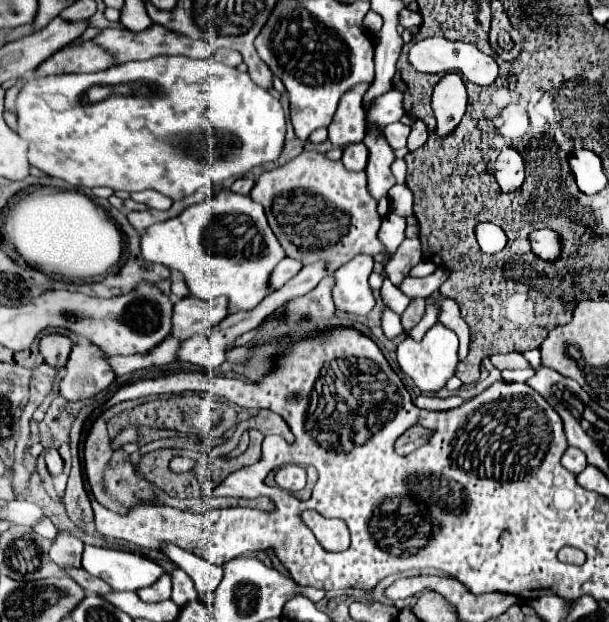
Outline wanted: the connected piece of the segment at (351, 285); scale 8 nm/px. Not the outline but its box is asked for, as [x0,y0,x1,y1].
[332,255,374,315]

